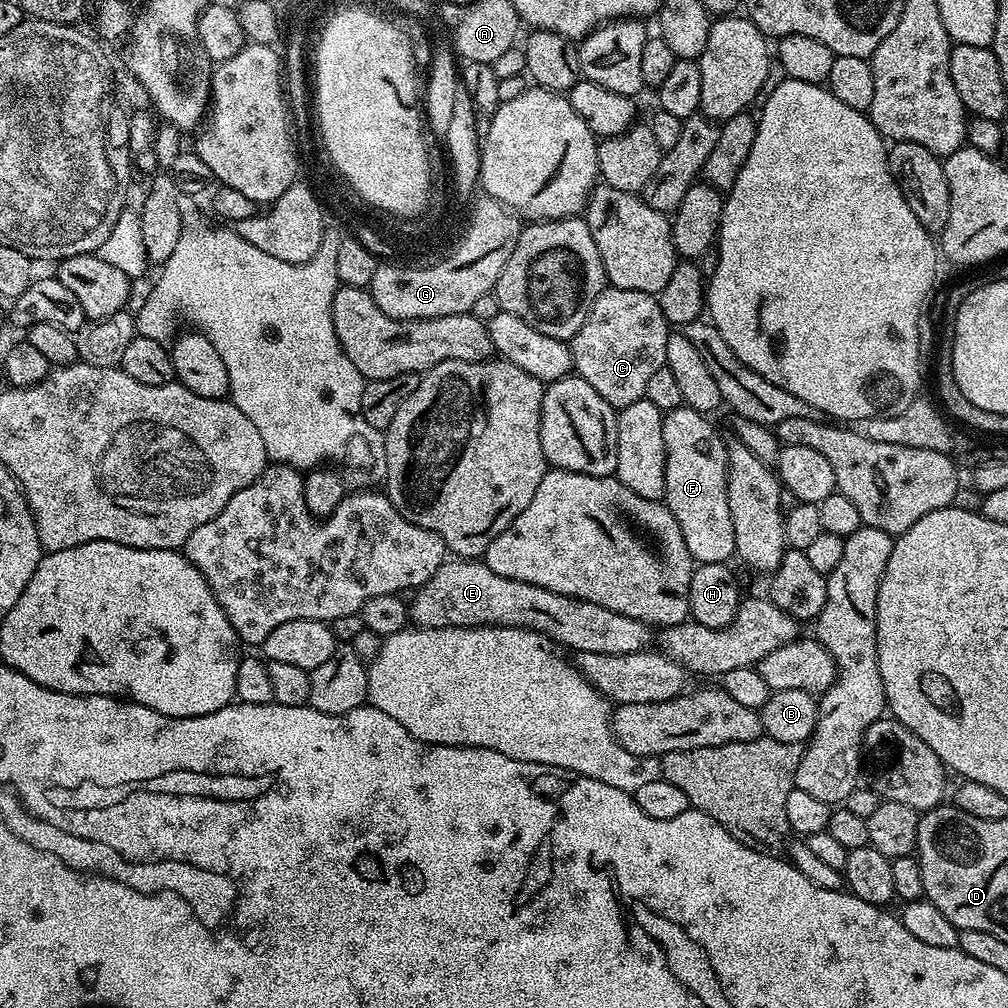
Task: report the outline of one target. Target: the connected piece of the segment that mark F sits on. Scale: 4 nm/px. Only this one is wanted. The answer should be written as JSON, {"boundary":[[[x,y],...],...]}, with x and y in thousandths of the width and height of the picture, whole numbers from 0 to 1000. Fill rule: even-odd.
{"boundary":[[[682,403],[659,410],[661,486],[658,499],[669,510],[669,518],[673,518],[673,526],[681,534],[681,546],[685,546],[688,557],[716,560],[730,552],[728,518],[724,518],[722,497],[722,440],[702,417],[705,416],[699,410]]]}

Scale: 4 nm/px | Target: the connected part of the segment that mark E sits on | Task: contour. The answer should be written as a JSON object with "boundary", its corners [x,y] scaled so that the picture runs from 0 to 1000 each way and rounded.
{"boundary":[[[448,554],[441,558],[407,595],[407,615],[414,623],[478,623],[493,619],[499,623],[525,623],[539,627],[553,640],[561,639],[571,649],[629,649],[648,638],[649,627],[633,613],[609,609],[593,597],[581,597],[490,569],[476,554]]]}

